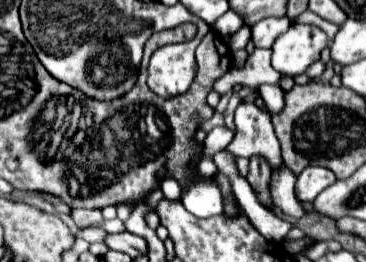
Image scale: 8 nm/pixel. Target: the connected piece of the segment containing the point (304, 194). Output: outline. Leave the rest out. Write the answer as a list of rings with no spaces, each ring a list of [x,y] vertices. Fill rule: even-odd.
[[[308,166],[296,178],[296,196],[302,202],[312,202],[324,188],[336,182],[334,172],[322,166]]]

